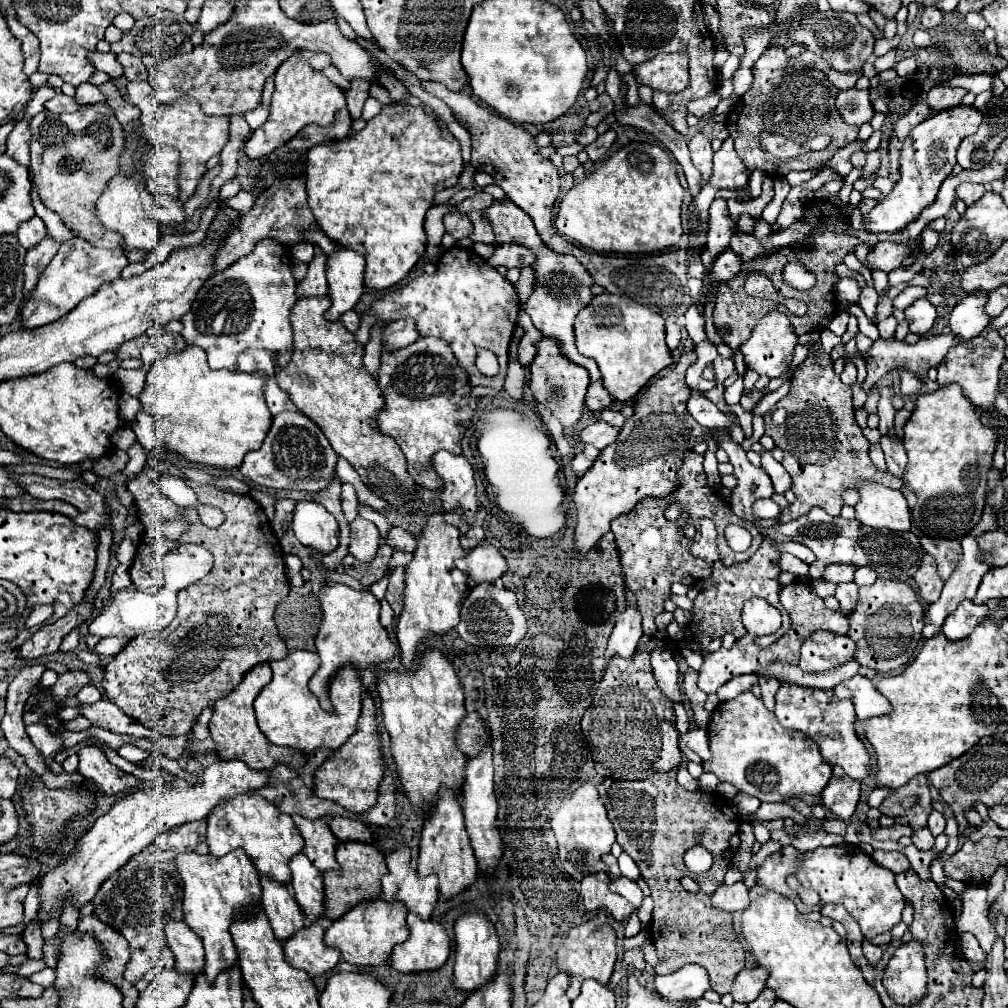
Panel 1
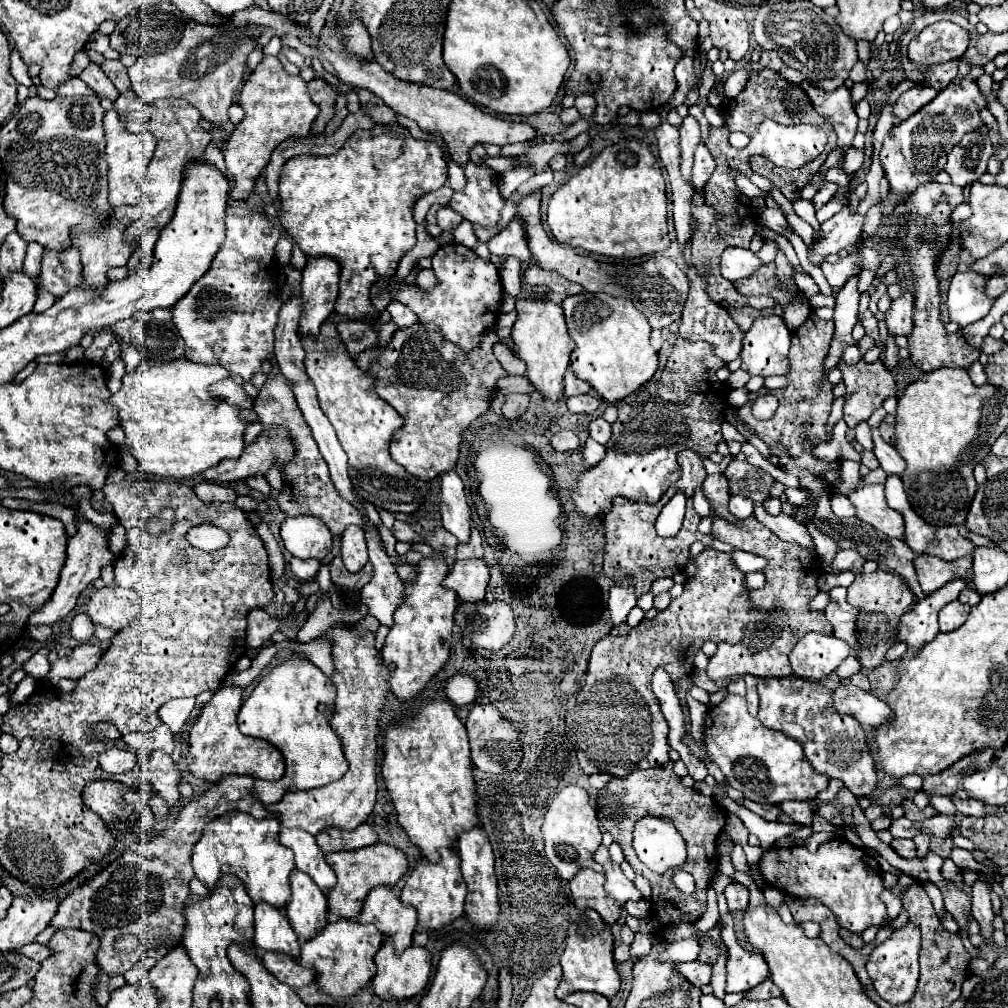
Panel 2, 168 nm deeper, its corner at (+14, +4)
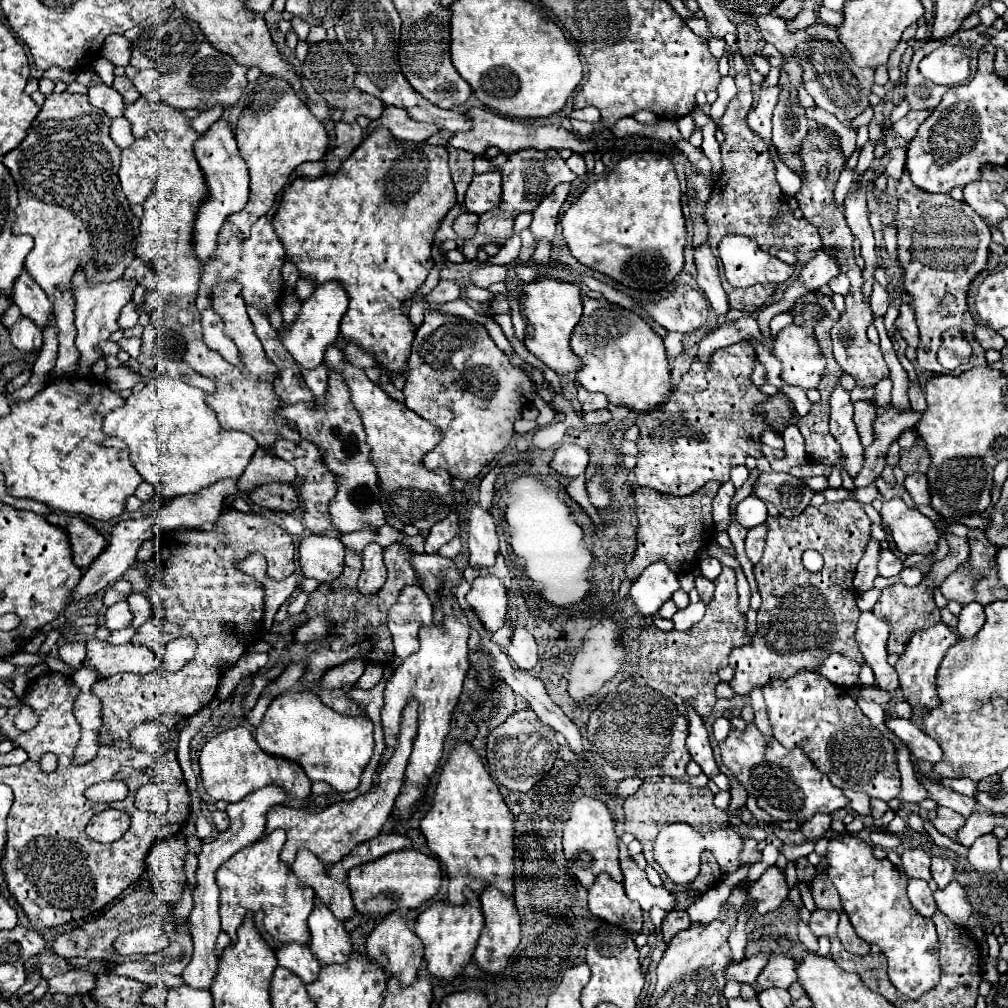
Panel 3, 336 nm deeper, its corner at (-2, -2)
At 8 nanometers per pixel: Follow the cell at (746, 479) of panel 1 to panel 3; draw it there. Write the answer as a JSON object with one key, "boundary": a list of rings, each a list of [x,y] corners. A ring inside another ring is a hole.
{"boundary":[[[770,471],[758,477],[754,495],[774,503],[782,517],[796,517],[810,505],[814,491],[802,479],[796,479],[788,473]]]}

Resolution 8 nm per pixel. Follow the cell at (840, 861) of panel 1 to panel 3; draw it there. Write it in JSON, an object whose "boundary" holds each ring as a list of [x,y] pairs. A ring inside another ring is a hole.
{"boundary":[[[840,835],[840,837],[830,839],[830,843],[828,843],[828,863],[830,863],[830,867],[828,867],[826,873],[828,873],[834,887],[840,893],[842,907],[848,913],[850,923],[854,925],[856,933],[864,941],[876,943],[880,947],[880,951],[886,955],[888,975],[890,975],[890,981],[896,985],[896,989],[910,999],[916,999],[924,991],[930,991],[932,985],[936,985],[936,981],[940,979],[938,935],[936,935],[936,927],[934,927],[932,919],[926,919],[926,917],[918,915],[918,911],[910,905],[908,895],[906,895],[906,885],[908,885],[906,877],[900,875],[898,867],[894,863],[890,863],[890,859],[876,859],[872,855],[872,847],[856,835]]]}

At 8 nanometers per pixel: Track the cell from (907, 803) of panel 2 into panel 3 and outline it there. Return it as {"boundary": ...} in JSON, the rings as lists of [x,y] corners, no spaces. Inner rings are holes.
{"boundary":[[[938,807],[936,829],[938,829],[942,835],[950,837],[952,841],[956,841],[956,835],[958,835],[958,831],[964,827],[964,821],[966,821],[964,815],[960,815],[960,813],[952,811],[952,809],[946,809],[946,807]]]}

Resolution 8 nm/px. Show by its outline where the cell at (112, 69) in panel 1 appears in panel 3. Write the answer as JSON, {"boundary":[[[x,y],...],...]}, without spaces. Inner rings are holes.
{"boundary":[[[100,83],[96,87],[90,87],[88,91],[88,101],[102,109],[110,119],[114,117],[122,117],[122,111],[124,111],[124,103],[122,103],[122,97],[120,93],[116,93],[112,87]]]}

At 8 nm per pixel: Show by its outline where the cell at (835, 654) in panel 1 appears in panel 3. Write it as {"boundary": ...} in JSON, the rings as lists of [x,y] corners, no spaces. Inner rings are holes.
{"boundary":[[[832,653],[822,667],[818,669],[820,675],[830,679],[838,687],[852,687],[852,683],[858,679],[860,673],[860,663],[854,659],[848,659],[840,653]]]}

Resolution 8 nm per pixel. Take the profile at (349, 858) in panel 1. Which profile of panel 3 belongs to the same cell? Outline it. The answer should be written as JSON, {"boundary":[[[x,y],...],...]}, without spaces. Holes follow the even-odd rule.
{"boundary":[[[402,849],[388,853],[372,863],[358,865],[348,875],[348,887],[358,913],[386,915],[400,909],[418,909],[424,901],[432,899],[442,885],[442,869],[436,857],[424,855],[416,849]]]}

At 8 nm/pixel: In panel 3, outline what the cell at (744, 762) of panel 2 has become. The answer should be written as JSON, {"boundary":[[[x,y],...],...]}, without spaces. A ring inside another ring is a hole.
{"boundary":[[[748,725],[744,733],[732,729],[730,735],[720,741],[720,757],[738,783],[756,795],[758,807],[776,821],[806,821],[816,813],[832,815],[850,803],[844,793],[812,765],[802,749],[786,749],[774,741],[774,737],[764,737],[754,725]]]}

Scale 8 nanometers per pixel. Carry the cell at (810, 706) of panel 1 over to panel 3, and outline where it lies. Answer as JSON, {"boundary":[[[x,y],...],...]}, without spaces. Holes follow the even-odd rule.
{"boundary":[[[800,671],[790,679],[774,679],[764,687],[772,735],[784,747],[800,747],[808,759],[838,789],[862,791],[890,801],[900,793],[900,773],[894,743],[862,713],[846,689],[824,681],[816,671]]]}

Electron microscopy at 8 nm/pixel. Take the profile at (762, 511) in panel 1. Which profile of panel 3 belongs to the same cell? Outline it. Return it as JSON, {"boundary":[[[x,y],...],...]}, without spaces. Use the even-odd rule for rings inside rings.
{"boundary":[[[756,495],[746,497],[742,503],[738,503],[738,507],[734,511],[736,523],[740,523],[746,529],[752,529],[756,525],[762,525],[766,521],[766,517],[768,517],[766,507],[764,507],[764,503]]]}

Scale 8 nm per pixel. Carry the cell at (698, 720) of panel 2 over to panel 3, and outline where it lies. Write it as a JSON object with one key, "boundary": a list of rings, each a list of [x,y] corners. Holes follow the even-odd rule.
{"boundary":[[[728,775],[730,777],[730,781],[732,781],[732,801],[730,801],[730,813],[732,813],[732,817],[736,815],[736,811],[738,809],[742,809],[744,807],[744,803],[746,803],[746,791],[740,787],[740,783],[732,777],[732,775]]]}

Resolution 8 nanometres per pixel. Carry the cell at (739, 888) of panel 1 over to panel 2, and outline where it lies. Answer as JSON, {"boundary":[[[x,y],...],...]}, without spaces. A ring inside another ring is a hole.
{"boundary":[[[740,883],[728,885],[728,887],[724,889],[724,895],[726,895],[726,899],[728,899],[730,911],[736,911],[736,909],[744,911],[744,909],[746,909],[746,905],[748,905],[748,889],[746,889],[744,885],[740,885]]]}

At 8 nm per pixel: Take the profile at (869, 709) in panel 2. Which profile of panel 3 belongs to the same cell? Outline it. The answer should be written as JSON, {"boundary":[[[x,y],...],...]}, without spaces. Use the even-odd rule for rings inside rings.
{"boundary":[[[890,717],[886,727],[890,731],[894,731],[908,745],[908,749],[912,749],[910,753],[916,755],[918,759],[928,761],[932,765],[942,761],[940,745],[932,737],[928,737],[914,721],[906,721],[906,719],[900,719],[900,717]]]}

